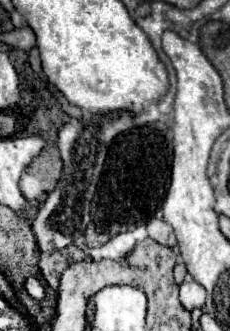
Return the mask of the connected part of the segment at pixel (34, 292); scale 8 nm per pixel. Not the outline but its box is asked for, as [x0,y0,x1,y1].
[24,277,45,300]

